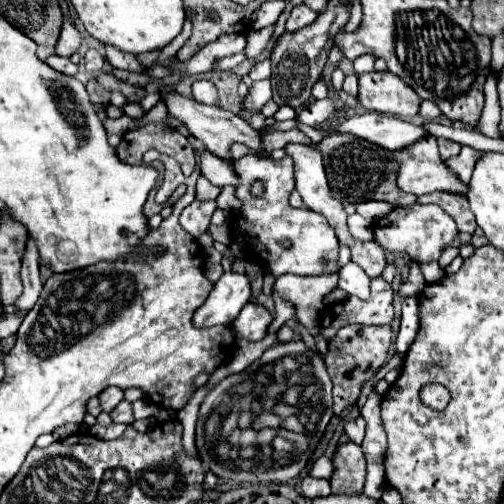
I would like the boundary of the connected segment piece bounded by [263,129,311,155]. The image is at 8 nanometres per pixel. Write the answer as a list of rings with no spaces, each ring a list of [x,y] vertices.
[[[291,129],[291,131],[269,131],[263,135],[263,145],[267,155],[275,149],[283,149],[287,147],[287,143],[305,143],[311,145],[309,137],[305,133],[301,133],[299,129]]]

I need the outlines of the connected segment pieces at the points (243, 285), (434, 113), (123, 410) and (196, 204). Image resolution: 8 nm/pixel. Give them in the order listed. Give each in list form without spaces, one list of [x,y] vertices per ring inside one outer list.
[[[225,271],[215,283],[205,305],[197,309],[193,323],[197,327],[231,325],[245,303],[251,299],[251,281],[243,273]]]
[[[423,101],[423,103],[421,103],[421,111],[419,111],[419,115],[421,115],[423,119],[431,121],[431,119],[439,117],[441,111],[439,111],[439,107],[437,107],[433,101]]]
[[[123,399],[117,407],[115,407],[115,411],[111,413],[111,419],[115,421],[115,423],[125,423],[125,425],[131,425],[133,421],[135,421],[135,417],[133,417],[133,409],[131,409],[131,405]]]
[[[199,199],[193,201],[181,213],[181,225],[183,225],[183,229],[189,231],[197,239],[203,231],[207,231],[211,215],[213,215],[215,209],[217,209],[215,201],[199,201]]]

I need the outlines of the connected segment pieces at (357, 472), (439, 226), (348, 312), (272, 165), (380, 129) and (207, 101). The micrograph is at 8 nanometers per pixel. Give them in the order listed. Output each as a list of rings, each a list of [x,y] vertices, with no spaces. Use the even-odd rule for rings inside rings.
[[[345,443],[333,455],[335,473],[331,479],[333,493],[361,495],[365,483],[365,455],[359,445]]]
[[[413,203],[409,207],[395,207],[389,215],[379,219],[375,227],[375,241],[387,249],[391,255],[407,255],[415,257],[417,263],[425,261],[437,261],[441,257],[441,251],[455,243],[455,237],[459,231],[455,229],[455,221],[451,221],[449,215],[443,213],[437,205],[419,205]]]
[[[383,277],[371,279],[369,299],[349,297],[343,303],[331,305],[321,319],[321,333],[333,339],[335,333],[351,323],[361,325],[389,325],[393,321],[393,289]]]
[[[245,155],[233,163],[239,187],[235,189],[237,197],[243,201],[243,209],[239,217],[235,217],[235,235],[245,235],[253,239],[257,245],[265,247],[265,265],[273,271],[275,277],[283,273],[295,275],[323,275],[323,273],[337,273],[337,255],[339,255],[339,241],[323,215],[317,215],[309,209],[293,209],[289,205],[289,195],[295,189],[295,175],[293,175],[293,159],[285,155],[283,159],[273,157],[257,157]],[[259,181],[265,185],[265,191],[259,197],[251,195],[251,185]],[[291,239],[293,247],[283,249],[281,241]]]
[[[365,113],[365,115],[353,115],[345,119],[335,129],[327,129],[327,133],[351,133],[361,139],[367,139],[371,143],[377,143],[389,151],[401,151],[403,147],[409,147],[411,143],[419,141],[423,135],[429,135],[425,127],[401,121],[393,115],[385,113]]]
[[[205,79],[193,83],[193,97],[195,97],[195,101],[199,101],[203,105],[217,105],[219,103],[217,87]]]

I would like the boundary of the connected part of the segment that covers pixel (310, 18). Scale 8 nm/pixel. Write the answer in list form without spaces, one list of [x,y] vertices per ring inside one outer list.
[[[301,5],[301,7],[295,7],[291,13],[289,13],[289,19],[285,23],[285,31],[287,33],[295,33],[307,25],[311,25],[315,21],[315,11],[309,11],[307,5]]]

